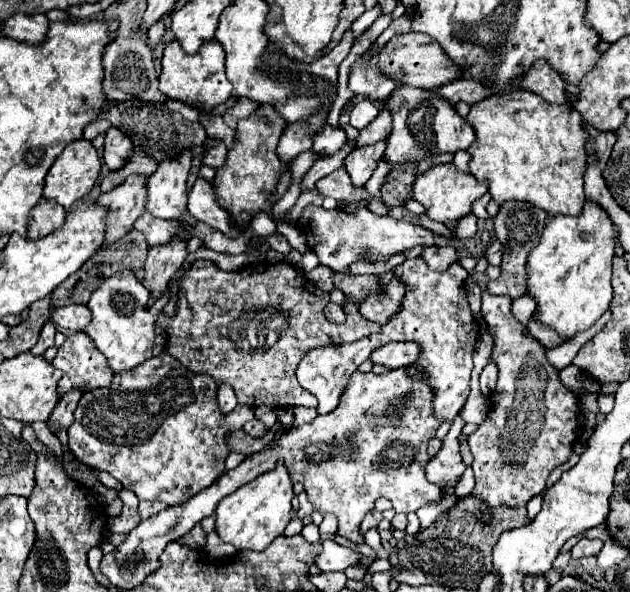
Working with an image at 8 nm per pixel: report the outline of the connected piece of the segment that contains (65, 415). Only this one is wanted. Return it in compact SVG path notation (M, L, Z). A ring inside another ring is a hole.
M73 388L73 392L65 394L59 400L59 404L55 406L55 410L53 410L53 414L51 414L49 422L47 422L51 430L55 430L55 428L65 428L67 430L69 428L69 422L73 422L73 410L75 410L79 398L81 398L81 390Z

